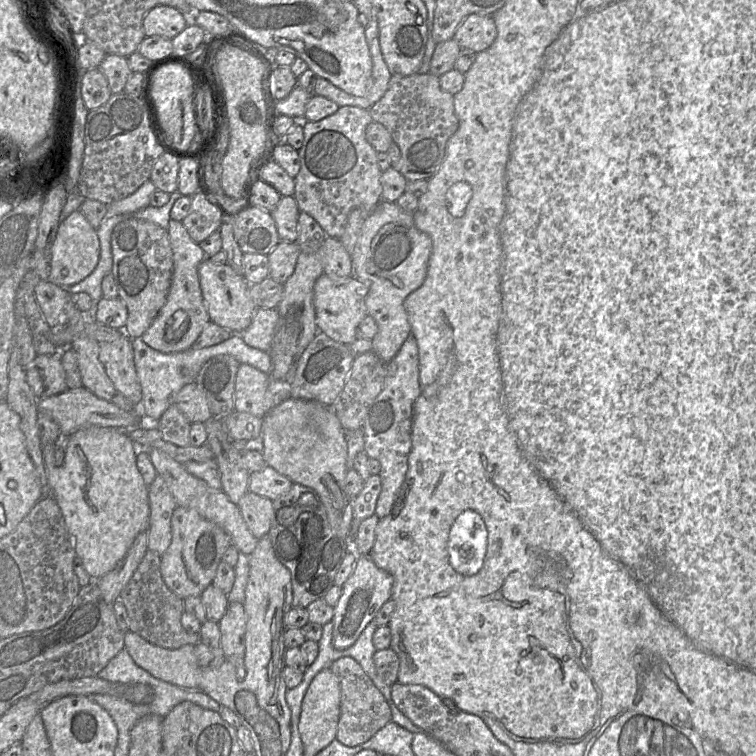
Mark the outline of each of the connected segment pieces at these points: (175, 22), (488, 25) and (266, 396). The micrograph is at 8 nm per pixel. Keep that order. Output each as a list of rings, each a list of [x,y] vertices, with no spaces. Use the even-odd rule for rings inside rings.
[[[157,5],[145,15],[143,30],[147,37],[162,36],[173,39],[189,23],[190,17],[180,10],[166,5]]]
[[[470,14],[458,26],[453,39],[461,48],[474,52],[488,49],[497,37],[497,28],[491,15]]]
[[[240,364],[235,381],[235,411],[264,418],[275,406],[268,390],[270,380],[269,373],[248,364]]]

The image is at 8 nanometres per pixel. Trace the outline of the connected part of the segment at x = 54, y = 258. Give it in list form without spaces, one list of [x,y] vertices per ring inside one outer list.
[[[77,209],[59,225],[51,248],[48,280],[62,288],[69,288],[93,272],[99,257],[100,242],[96,229],[91,226],[80,209]]]

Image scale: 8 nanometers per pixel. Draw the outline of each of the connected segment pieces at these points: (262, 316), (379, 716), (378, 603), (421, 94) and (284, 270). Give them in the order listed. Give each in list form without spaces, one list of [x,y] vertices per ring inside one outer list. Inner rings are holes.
[[[258,308],[251,324],[240,335],[244,342],[262,351],[269,351],[279,320],[276,308]]]
[[[341,657],[330,665],[330,670],[338,678],[341,691],[341,712],[336,738],[348,747],[361,745],[392,721],[390,706],[354,658]]]
[[[370,555],[357,557],[353,571],[343,584],[342,594],[334,606],[332,645],[335,649],[344,650],[355,643],[381,606],[391,598],[392,584],[392,575],[377,567]]]
[[[416,73],[408,76],[392,75],[384,95],[369,109],[373,121],[389,131],[392,140],[400,149],[400,173],[407,181],[429,180],[439,169],[446,144],[458,128],[458,119],[454,110],[454,97],[440,86],[439,77],[431,73]]]
[[[279,241],[267,255],[269,277],[284,284],[294,272],[300,252],[296,242]]]

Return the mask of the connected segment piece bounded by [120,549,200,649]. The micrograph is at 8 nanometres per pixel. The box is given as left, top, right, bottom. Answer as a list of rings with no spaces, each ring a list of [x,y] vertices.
[[[147,549],[143,559],[127,585],[120,593],[126,607],[129,630],[137,633],[148,642],[167,649],[176,649],[186,644],[200,642],[199,633],[187,632],[181,624],[184,601],[165,584],[161,572],[161,555]]]

